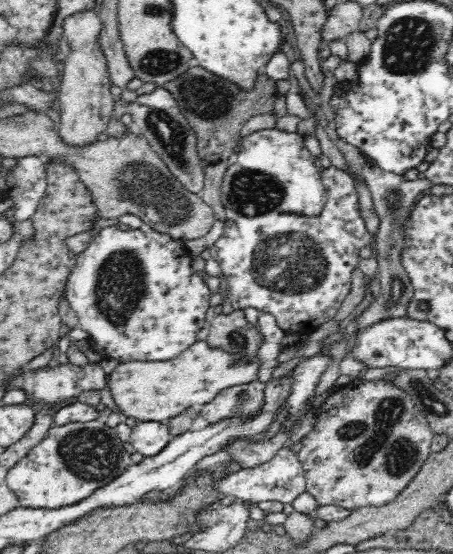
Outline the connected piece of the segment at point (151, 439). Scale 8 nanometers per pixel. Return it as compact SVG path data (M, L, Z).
M137 422L132 428L129 442L139 454L152 457L159 454L169 440L171 440L171 434L165 422Z

